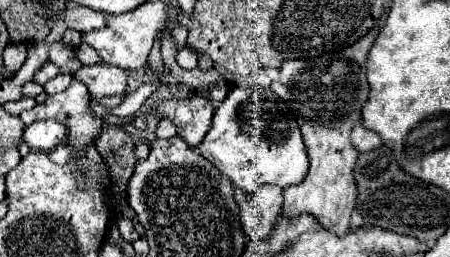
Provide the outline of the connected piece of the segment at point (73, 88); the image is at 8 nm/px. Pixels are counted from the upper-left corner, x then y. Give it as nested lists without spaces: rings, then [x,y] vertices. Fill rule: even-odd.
[[[72,78],[70,86],[68,86],[64,92],[54,94],[54,96],[48,96],[46,102],[36,104],[32,110],[22,112],[20,118],[22,118],[22,122],[24,122],[26,126],[32,124],[32,122],[38,122],[38,120],[46,120],[46,118],[52,118],[52,120],[64,124],[64,126],[68,128],[68,146],[72,146],[70,162],[76,162],[76,160],[84,158],[86,148],[92,146],[92,144],[98,140],[98,136],[100,136],[100,132],[102,132],[102,128],[104,128],[104,126],[102,126],[102,120],[98,120],[98,118],[92,114],[90,100],[92,100],[92,96],[90,96],[86,84],[80,82],[80,80],[76,80],[76,78]]]

